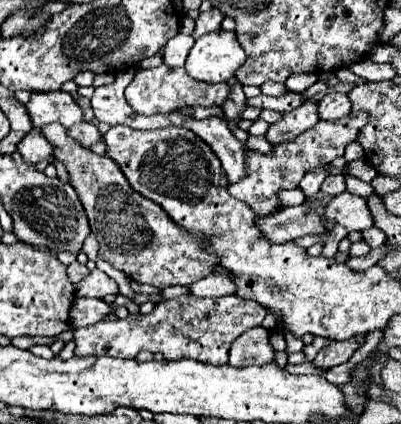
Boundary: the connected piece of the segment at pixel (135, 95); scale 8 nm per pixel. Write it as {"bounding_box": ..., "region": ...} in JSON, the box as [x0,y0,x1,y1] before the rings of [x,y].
{"bounding_box":[125,64,231,116],"region":[[[165,64],[149,70],[139,70],[133,82],[125,90],[125,98],[131,104],[131,108],[145,116],[165,114],[179,106],[221,106],[229,98],[229,94],[231,94],[231,86],[227,82],[219,82],[219,84],[197,82],[189,78],[183,68],[167,68]]]}

